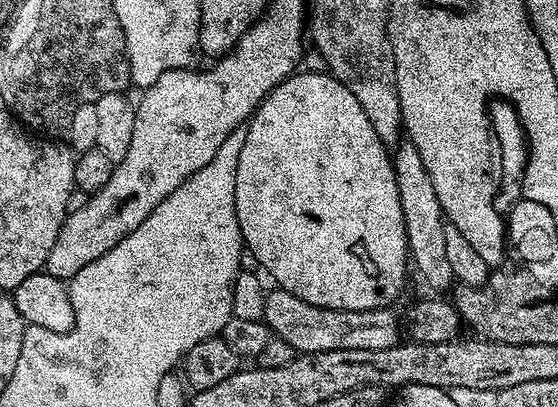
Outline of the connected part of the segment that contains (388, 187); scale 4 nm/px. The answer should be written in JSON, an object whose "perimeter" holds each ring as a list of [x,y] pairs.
{"perimeter":[[[304,69],[283,79],[260,102],[246,126],[248,128],[246,141],[242,141],[242,153],[238,153],[238,177],[234,185],[234,201],[244,246],[257,258],[263,274],[269,280],[272,278],[276,282],[273,284],[279,290],[294,293],[294,297],[302,297],[302,301],[310,301],[310,305],[318,305],[322,309],[373,311],[379,307],[391,308],[392,302],[399,297],[400,290],[404,287],[408,267],[410,271],[410,254],[404,214],[402,213],[402,201],[398,197],[396,173],[389,148],[378,141],[378,133],[374,133],[374,125],[370,125],[370,117],[366,117],[366,109],[362,109],[362,105],[358,105],[354,93],[350,93],[350,89],[346,89],[346,85],[338,82],[331,73]]]}

